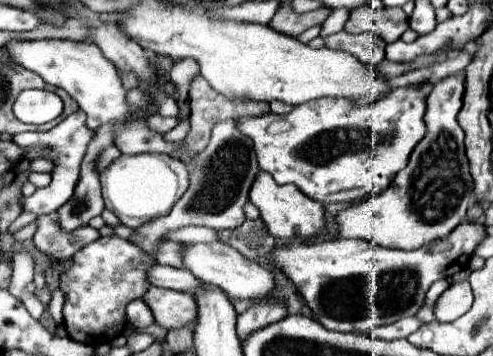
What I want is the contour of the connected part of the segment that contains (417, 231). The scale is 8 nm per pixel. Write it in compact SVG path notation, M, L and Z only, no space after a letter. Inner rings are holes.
M464 74L436 82L426 98L426 136L414 148L408 166L396 174L388 190L338 214L340 232L336 238L364 238L380 246L414 250L432 240L448 236L466 216L474 200L474 182L464 150L464 130L456 116L462 108Z

